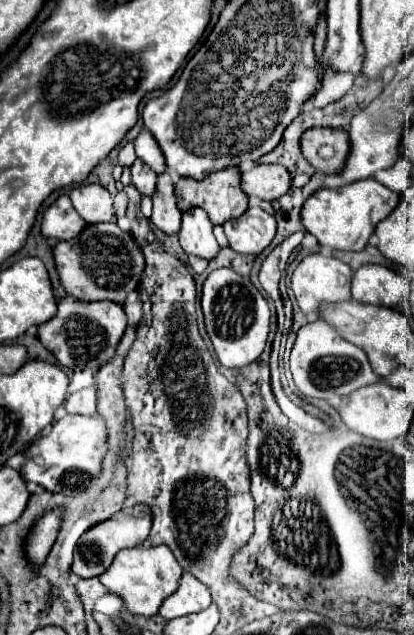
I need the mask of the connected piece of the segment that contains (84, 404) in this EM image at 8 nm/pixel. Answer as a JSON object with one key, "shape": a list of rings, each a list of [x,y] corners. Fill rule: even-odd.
{"shape":[[[88,386],[84,390],[78,390],[66,398],[64,404],[68,414],[84,414],[94,416],[96,414],[96,388]]]}

